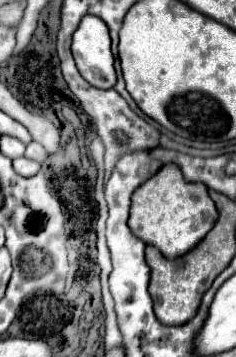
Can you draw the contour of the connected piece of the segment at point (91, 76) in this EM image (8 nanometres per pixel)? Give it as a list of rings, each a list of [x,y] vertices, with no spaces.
[[[84,16],[72,40],[72,56],[86,82],[94,88],[114,88],[116,70],[108,26],[96,16]]]

